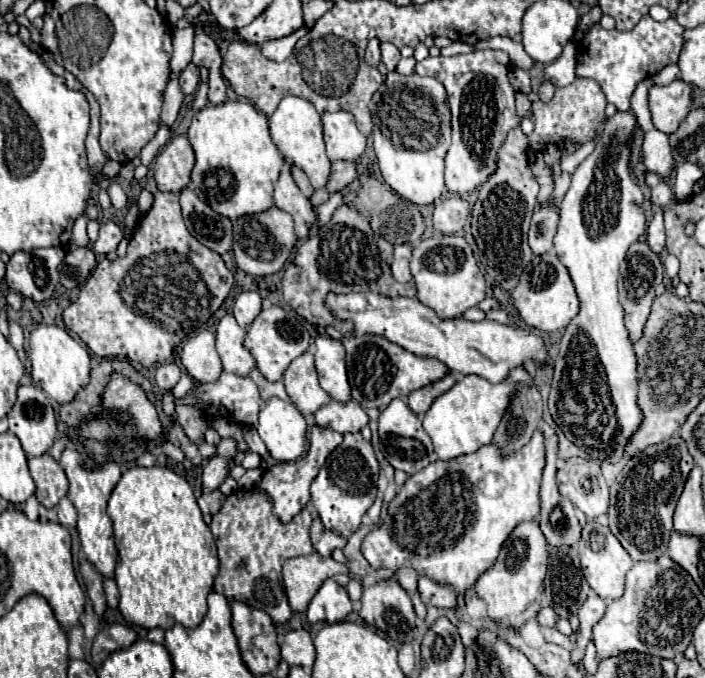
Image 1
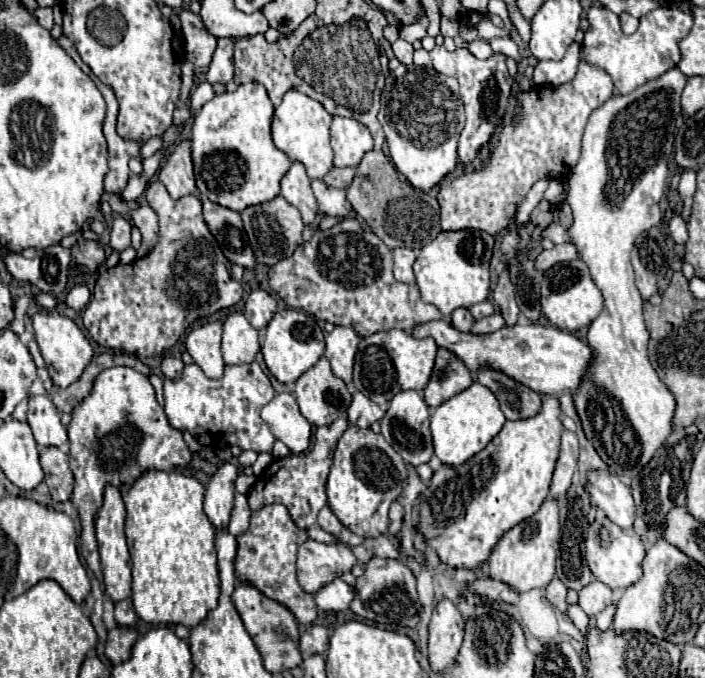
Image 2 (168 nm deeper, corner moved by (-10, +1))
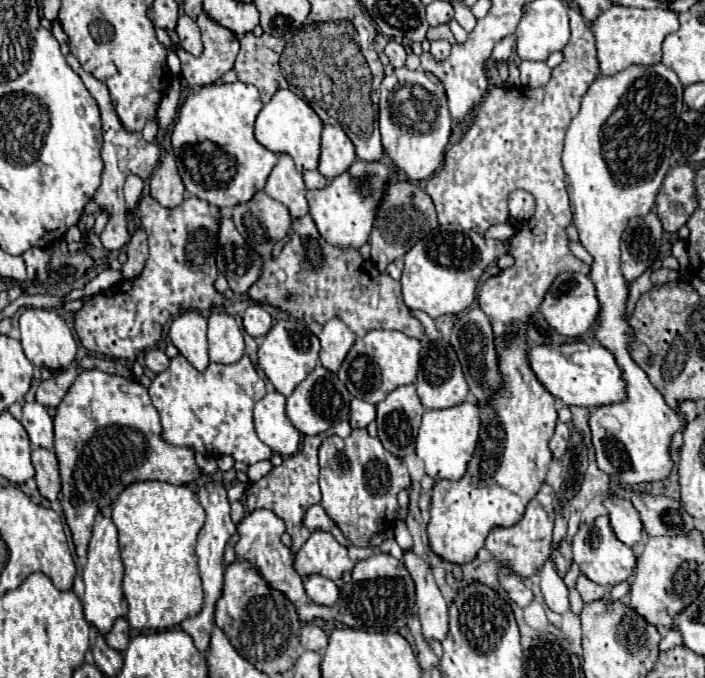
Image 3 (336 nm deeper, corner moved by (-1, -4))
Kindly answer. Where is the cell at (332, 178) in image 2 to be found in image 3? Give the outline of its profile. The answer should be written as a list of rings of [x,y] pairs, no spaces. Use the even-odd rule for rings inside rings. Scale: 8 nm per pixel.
[[[305,171],[303,181],[305,181],[307,189],[323,189],[327,185],[327,179],[319,171]]]

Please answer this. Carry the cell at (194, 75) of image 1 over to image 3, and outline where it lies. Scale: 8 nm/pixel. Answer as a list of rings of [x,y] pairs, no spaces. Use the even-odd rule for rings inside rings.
[[[181,15],[177,21],[177,35],[181,41],[181,47],[191,53],[191,55],[201,55],[203,51],[203,43],[201,43],[201,33],[197,23],[189,17],[189,15]]]

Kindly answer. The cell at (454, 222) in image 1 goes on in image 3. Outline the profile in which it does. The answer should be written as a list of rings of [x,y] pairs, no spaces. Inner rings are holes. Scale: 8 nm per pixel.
[[[569,1],[569,19],[571,19],[571,39],[567,47],[563,49],[563,61],[553,69],[551,79],[547,85],[539,89],[503,89],[503,87],[491,87],[481,105],[477,105],[477,115],[473,125],[461,135],[457,143],[453,143],[445,153],[445,165],[439,173],[435,173],[429,181],[425,191],[435,203],[439,223],[455,223],[467,229],[473,229],[477,233],[483,233],[487,227],[495,223],[509,221],[509,209],[507,209],[507,195],[515,189],[525,189],[533,193],[535,197],[535,213],[533,217],[523,225],[523,229],[517,229],[509,239],[505,239],[505,245],[509,247],[509,255],[515,259],[513,267],[503,269],[499,275],[489,277],[481,291],[479,291],[479,307],[489,317],[493,335],[495,335],[495,351],[499,359],[499,373],[503,379],[501,391],[491,395],[491,399],[481,409],[481,429],[479,429],[479,445],[475,449],[475,455],[469,463],[469,469],[463,479],[459,481],[437,481],[433,487],[431,497],[431,519],[429,519],[429,543],[431,549],[441,555],[445,561],[463,565],[477,557],[477,551],[483,547],[487,533],[501,525],[511,527],[515,525],[523,513],[527,503],[537,495],[541,483],[545,481],[545,475],[549,471],[549,465],[553,461],[549,439],[555,431],[557,423],[557,409],[555,409],[555,397],[539,383],[535,377],[531,365],[529,365],[529,341],[527,341],[527,327],[531,323],[531,317],[539,311],[539,305],[549,291],[549,285],[559,273],[571,271],[571,273],[583,273],[589,275],[589,265],[579,261],[571,249],[569,249],[569,237],[567,227],[573,225],[573,215],[569,207],[569,195],[565,187],[565,173],[561,167],[561,151],[563,151],[563,139],[567,133],[567,127],[571,119],[579,113],[579,103],[589,85],[595,81],[599,73],[597,55],[595,55],[595,37],[591,29],[587,27],[585,19],[579,13],[579,7]]]

